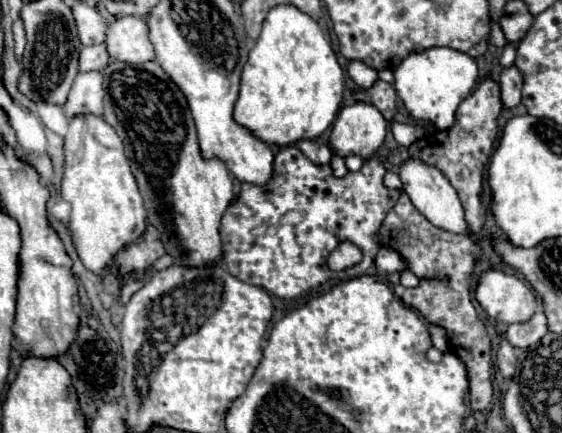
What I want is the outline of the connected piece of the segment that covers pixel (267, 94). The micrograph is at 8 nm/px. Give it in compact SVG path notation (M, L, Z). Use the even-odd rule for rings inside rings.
M274 6L242 70L234 120L268 146L316 140L334 122L344 92L344 72L320 24L296 6Z

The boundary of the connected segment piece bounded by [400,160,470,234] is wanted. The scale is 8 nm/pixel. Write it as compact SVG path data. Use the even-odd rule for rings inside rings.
M408 160L400 170L400 180L402 180L404 192L410 196L416 210L422 216L426 216L434 226L438 226L442 230L448 230L448 232L454 232L454 234L468 234L470 232L468 222L464 218L460 198L440 170L436 170L434 166L428 166L420 160Z

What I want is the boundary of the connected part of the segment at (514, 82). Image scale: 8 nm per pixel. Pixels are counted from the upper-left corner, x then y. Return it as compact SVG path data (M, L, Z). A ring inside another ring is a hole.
M516 66L502 70L500 76L500 90L502 90L502 104L504 108L516 108L522 100L522 74Z

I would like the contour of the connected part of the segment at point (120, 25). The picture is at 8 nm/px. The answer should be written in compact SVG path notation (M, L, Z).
M140 16L118 18L106 30L108 54L130 66L144 64L154 58L154 46L148 36L148 22Z

